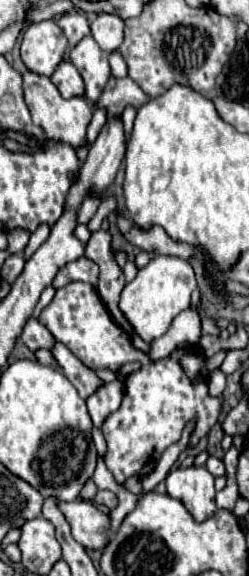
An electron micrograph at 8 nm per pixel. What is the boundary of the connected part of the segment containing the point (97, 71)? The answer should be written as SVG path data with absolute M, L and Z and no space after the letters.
M88 35L70 51L70 61L84 79L84 97L90 103L96 103L104 91L106 81L110 79L108 55L98 47L92 35Z

